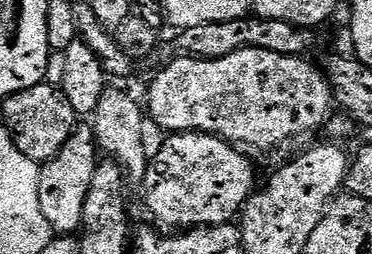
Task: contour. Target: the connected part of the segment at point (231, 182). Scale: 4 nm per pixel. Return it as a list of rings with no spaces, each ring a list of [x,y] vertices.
[[[200,131],[172,133],[165,139],[168,140],[157,151],[155,148],[154,154],[149,158],[142,184],[144,203],[148,206],[149,213],[161,223],[159,226],[168,227],[164,229],[172,233],[183,233],[193,227],[221,227],[224,223],[232,223],[257,190],[253,160],[243,151],[237,151],[226,140],[216,135],[204,135]]]

